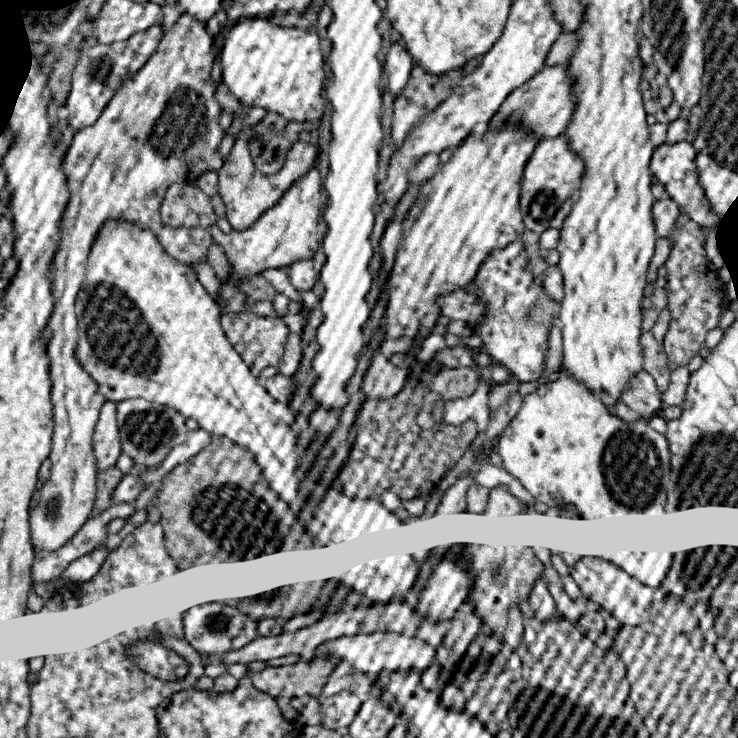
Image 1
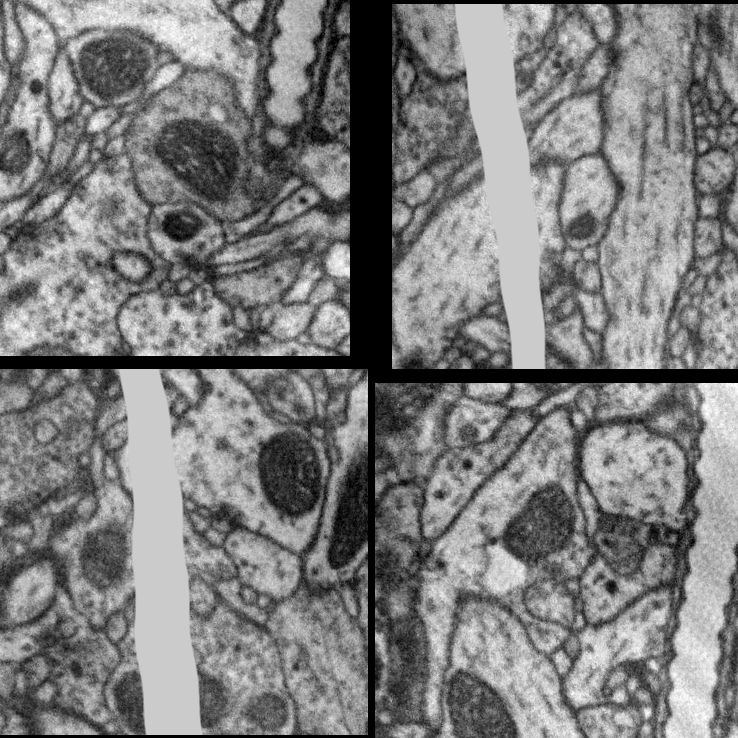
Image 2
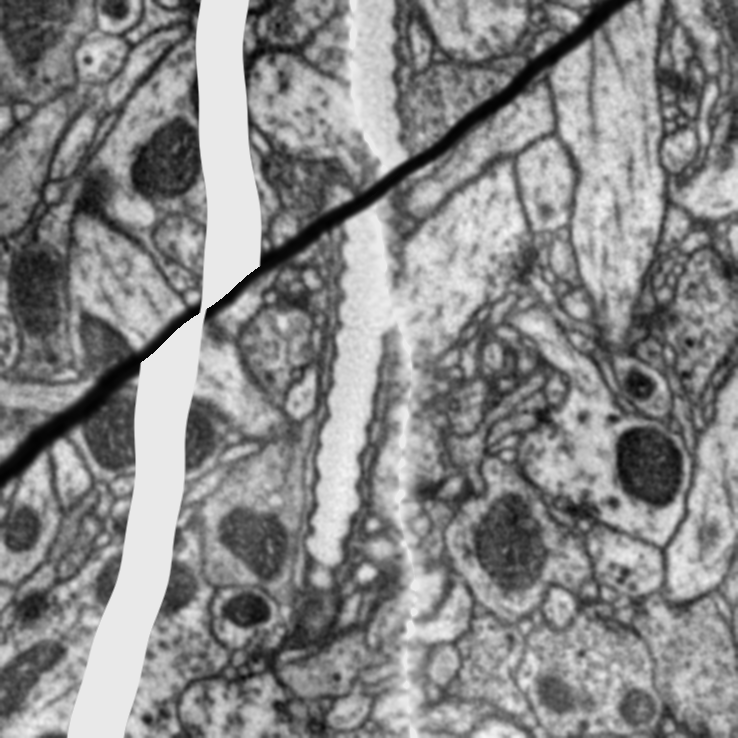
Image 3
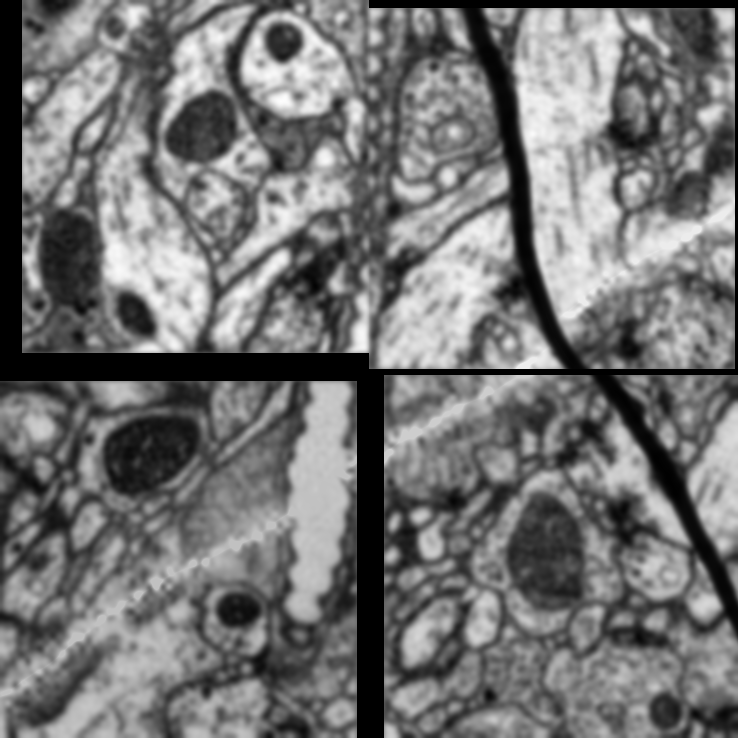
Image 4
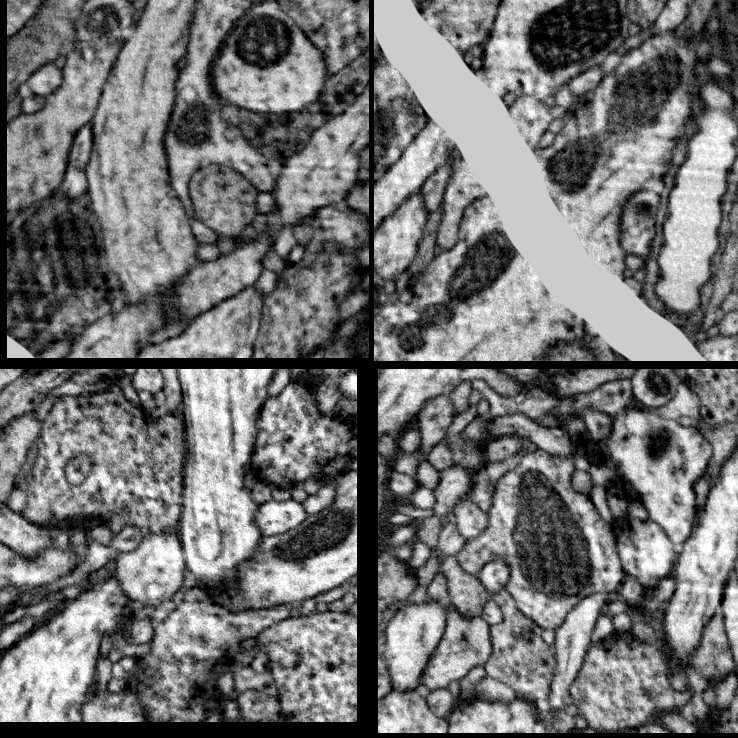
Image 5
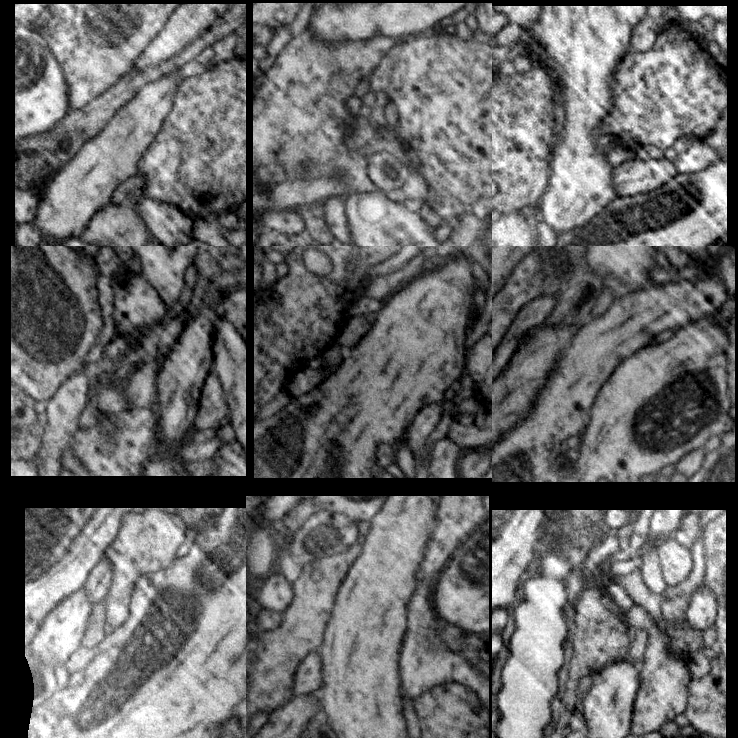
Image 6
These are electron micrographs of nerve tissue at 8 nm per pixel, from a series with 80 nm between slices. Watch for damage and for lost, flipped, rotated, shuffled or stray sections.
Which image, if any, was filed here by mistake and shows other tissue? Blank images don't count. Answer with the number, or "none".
none

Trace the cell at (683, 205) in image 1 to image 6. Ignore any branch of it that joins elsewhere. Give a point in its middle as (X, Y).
(635, 177)

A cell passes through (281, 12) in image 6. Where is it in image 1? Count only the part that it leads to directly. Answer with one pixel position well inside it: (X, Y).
(552, 174)

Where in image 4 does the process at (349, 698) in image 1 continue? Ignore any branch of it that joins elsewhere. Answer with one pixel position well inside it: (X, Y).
(339, 713)

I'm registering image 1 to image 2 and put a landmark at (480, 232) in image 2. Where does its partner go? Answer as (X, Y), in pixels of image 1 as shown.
(476, 211)

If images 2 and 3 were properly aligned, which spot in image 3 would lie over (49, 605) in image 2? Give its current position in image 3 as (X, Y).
(453, 592)

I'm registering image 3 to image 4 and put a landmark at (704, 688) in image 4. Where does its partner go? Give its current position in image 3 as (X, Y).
(678, 684)

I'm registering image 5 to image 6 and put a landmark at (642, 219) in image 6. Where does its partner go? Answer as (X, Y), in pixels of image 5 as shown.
(282, 556)

